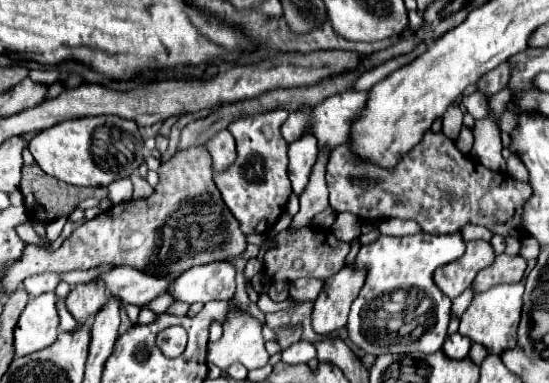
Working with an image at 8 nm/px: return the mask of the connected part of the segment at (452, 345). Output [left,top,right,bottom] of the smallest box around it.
[443,333,471,359]

